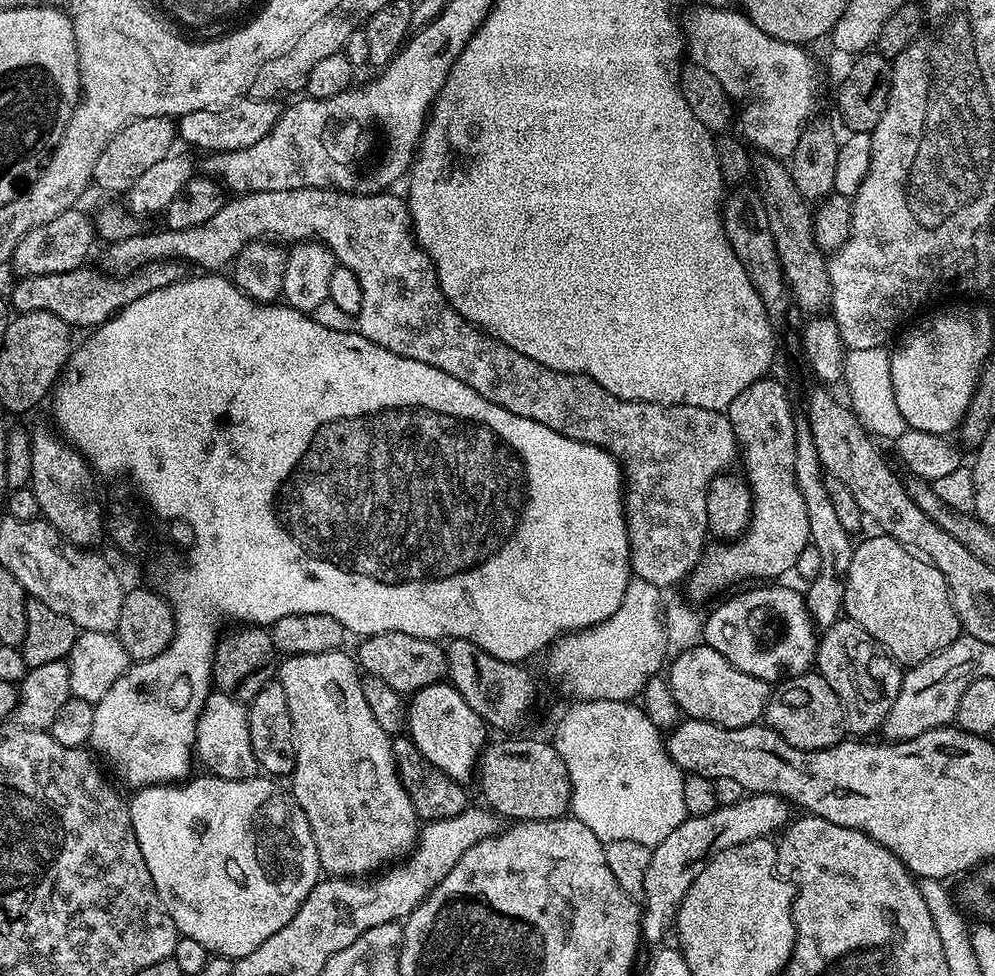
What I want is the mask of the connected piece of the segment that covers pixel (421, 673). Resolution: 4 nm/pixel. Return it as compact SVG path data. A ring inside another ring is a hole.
M400 631L383 632L363 639L356 660L367 674L382 678L402 694L411 694L428 685L439 683L448 668L448 658L444 647L437 641L414 638Z

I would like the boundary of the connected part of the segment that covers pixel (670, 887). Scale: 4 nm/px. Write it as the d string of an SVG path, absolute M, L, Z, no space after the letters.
M765 792L745 795L743 800L733 804L721 804L710 814L688 816L676 830L656 847L652 848L650 866L646 870L646 882L642 897L640 934L652 946L659 945L664 935L669 935L680 908L682 898L690 890L694 878L702 874L709 860L730 846L738 846L747 840L762 840L779 833L789 823L789 801Z

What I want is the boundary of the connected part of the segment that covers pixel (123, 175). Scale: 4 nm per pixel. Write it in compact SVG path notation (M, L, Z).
M151 116L132 120L126 127L120 129L118 134L114 134L106 150L98 154L98 162L92 175L95 187L105 188L108 192L127 193L133 182L153 166L154 162L159 162L170 155L173 151L172 143L177 143L177 140L177 125L169 117Z

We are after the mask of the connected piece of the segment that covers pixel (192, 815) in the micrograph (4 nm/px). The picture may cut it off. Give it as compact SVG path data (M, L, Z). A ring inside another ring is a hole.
M211 774L203 775L193 775L183 782L174 784L152 784L149 788L139 789L133 795L136 797L131 797L128 813L130 822L134 826L134 834L140 843L146 870L150 870L150 878L158 890L158 898L162 898L170 918L174 918L177 933L200 942L209 954L239 958L258 950L258 946L262 946L266 938L278 934L278 930L282 930L282 926L286 926L286 922L290 922L290 918L298 914L302 902L306 902L310 890L314 890L316 881L322 876L318 846L314 842L314 834L310 830L310 822L306 814L297 806L296 801L287 791L279 792L276 789L275 779L264 774L257 774L245 780L228 781L226 778Z

